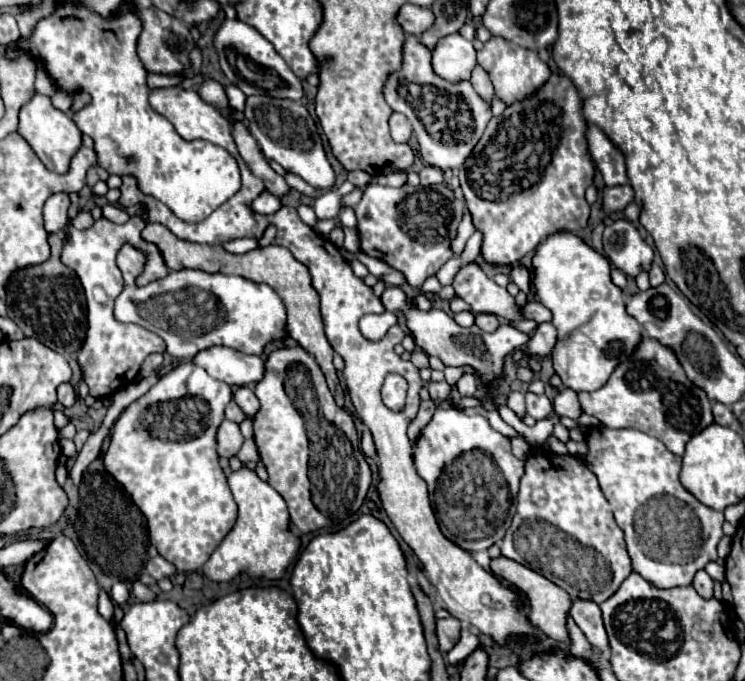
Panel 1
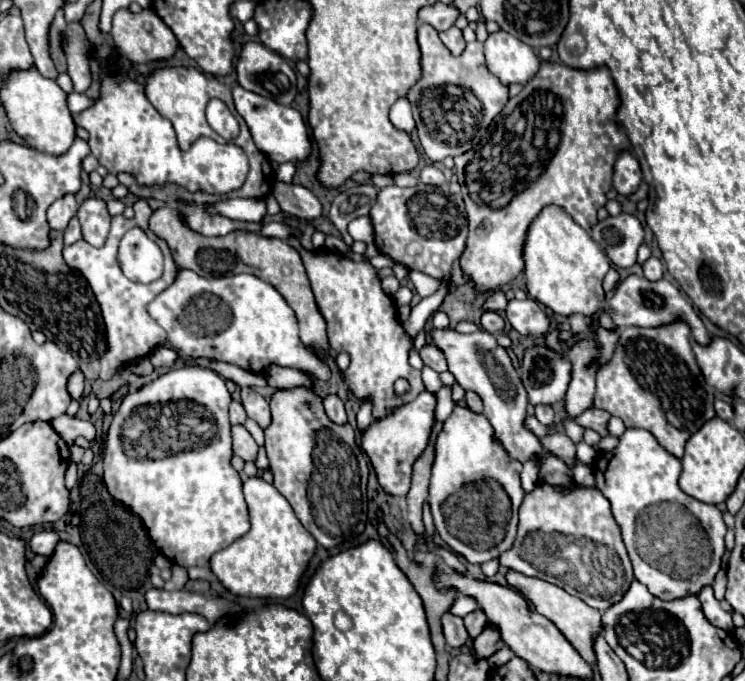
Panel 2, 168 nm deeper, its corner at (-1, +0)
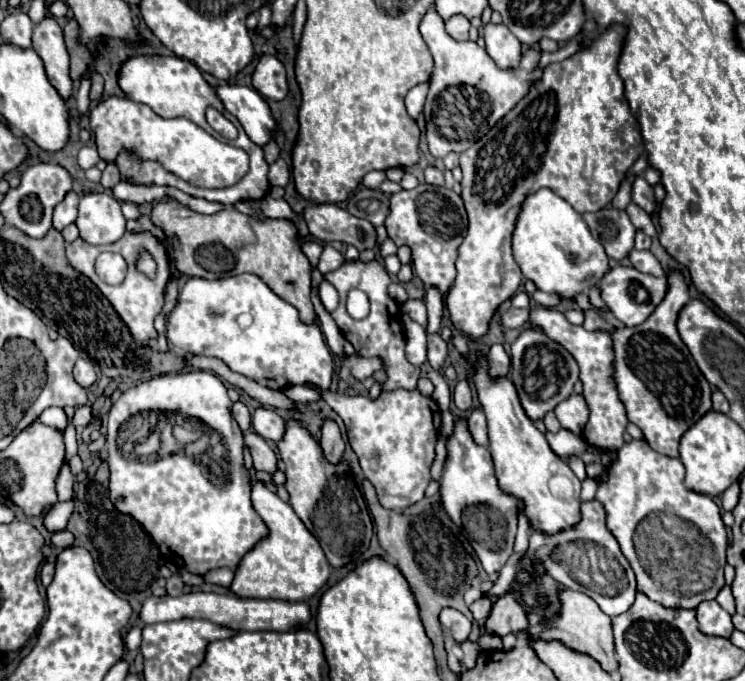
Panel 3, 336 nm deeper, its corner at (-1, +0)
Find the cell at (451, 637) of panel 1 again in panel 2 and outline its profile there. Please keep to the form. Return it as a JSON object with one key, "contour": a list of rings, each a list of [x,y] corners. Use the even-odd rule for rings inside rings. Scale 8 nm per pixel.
{"contour":[[[452,613],[442,615],[442,627],[444,627],[444,637],[450,647],[464,647],[468,643],[468,631],[464,627],[462,617],[456,617]]]}

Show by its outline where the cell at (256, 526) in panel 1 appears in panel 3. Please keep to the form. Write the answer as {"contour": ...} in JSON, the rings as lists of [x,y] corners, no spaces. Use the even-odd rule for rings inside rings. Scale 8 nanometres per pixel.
{"contour":[[[264,483],[252,485],[252,505],[268,527],[268,535],[262,537],[234,569],[234,581],[230,591],[238,597],[258,599],[284,599],[304,601],[310,599],[330,577],[330,565],[324,559],[324,551],[318,539],[304,527],[294,509],[282,501]]]}

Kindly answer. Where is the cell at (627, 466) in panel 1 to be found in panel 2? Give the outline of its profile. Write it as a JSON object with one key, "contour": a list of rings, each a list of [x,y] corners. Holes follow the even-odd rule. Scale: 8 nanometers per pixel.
{"contour":[[[626,429],[626,433],[620,437],[620,445],[614,449],[612,459],[606,467],[606,487],[598,487],[602,495],[610,501],[610,509],[620,527],[622,541],[628,549],[636,579],[646,585],[654,597],[662,601],[698,595],[706,585],[712,585],[724,555],[726,525],[722,521],[722,513],[716,505],[702,503],[686,495],[678,487],[680,469],[680,461],[674,455],[668,455],[668,451],[664,451],[664,447],[656,443],[652,433],[644,429]]]}

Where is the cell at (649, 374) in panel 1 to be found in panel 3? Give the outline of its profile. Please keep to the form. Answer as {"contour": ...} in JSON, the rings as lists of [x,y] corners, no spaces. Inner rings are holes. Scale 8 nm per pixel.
{"contour":[[[680,273],[668,277],[670,289],[656,311],[636,327],[624,327],[610,333],[614,349],[614,385],[626,407],[628,419],[640,427],[646,443],[666,455],[678,457],[682,435],[712,411],[712,387],[696,367],[688,347],[680,339],[676,319],[690,301],[688,287]]]}

